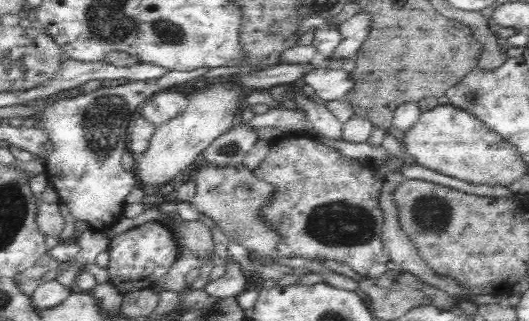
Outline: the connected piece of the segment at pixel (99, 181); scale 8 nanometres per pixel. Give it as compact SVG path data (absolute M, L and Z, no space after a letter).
M196 68L196 70L190 70L190 72L186 72L186 70L184 72L182 70L169 70L165 71L162 76L154 78L154 80L128 80L127 83L124 82L124 84L114 87L101 87L78 98L58 101L34 117L34 120L40 120L41 128L49 132L49 137L53 144L52 152L45 158L45 174L49 186L55 189L56 194L59 196L59 202L68 206L69 212L74 216L76 222L82 220L85 221L90 229L106 231L122 218L126 196L139 186L134 170L126 171L122 167L122 156L127 151L128 123L135 112L156 92L182 86L199 77L208 69L210 68Z

